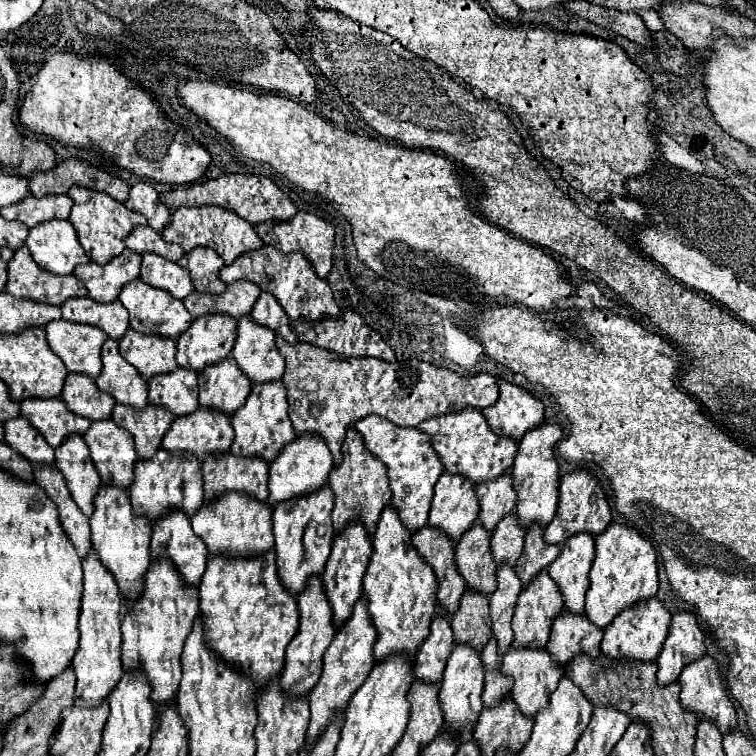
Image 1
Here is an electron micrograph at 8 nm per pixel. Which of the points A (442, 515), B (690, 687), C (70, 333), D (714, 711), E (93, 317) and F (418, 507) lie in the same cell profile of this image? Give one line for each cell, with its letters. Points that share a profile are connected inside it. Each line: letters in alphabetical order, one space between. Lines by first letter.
A
B D
C
E
F

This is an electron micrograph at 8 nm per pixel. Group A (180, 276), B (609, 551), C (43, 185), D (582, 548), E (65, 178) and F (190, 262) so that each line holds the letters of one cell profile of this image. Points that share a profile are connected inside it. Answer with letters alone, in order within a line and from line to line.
A
B
C E
D
F

